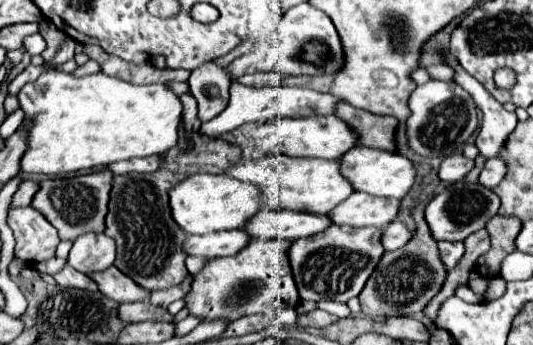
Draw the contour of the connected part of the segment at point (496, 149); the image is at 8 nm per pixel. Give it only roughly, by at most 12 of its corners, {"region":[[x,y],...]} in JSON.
{"region":[[455,58],[455,82],[469,90],[483,112],[475,140],[481,156],[497,156],[517,126],[481,82],[465,74]]}

